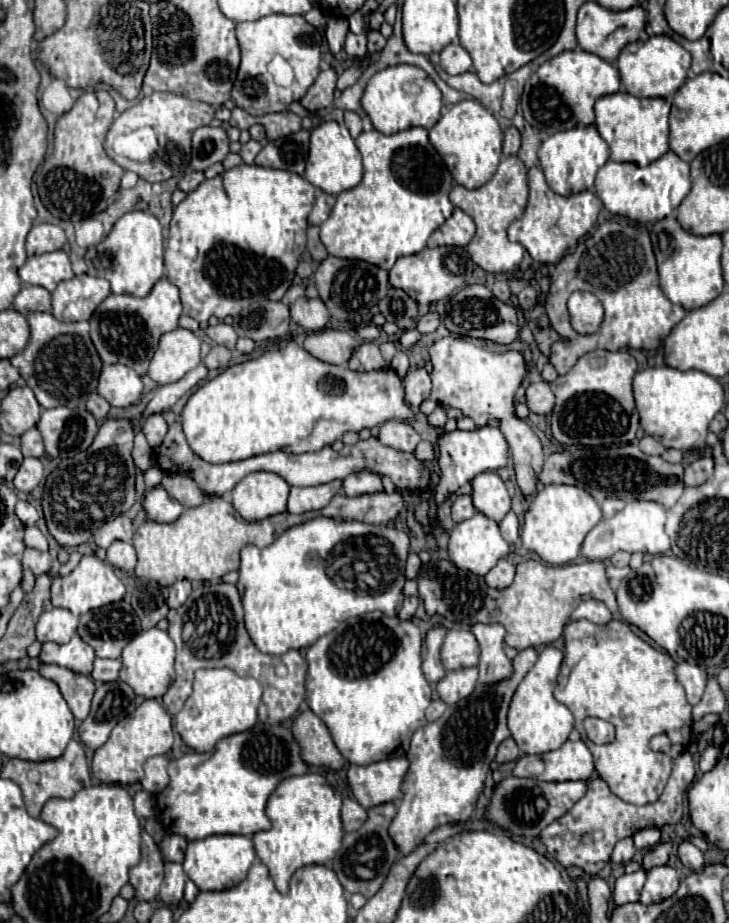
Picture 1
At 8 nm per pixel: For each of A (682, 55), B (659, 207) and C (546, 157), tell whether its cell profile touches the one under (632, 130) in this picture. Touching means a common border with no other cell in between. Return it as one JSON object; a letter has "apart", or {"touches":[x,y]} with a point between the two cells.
{"A":{"touches":[644,97]},"B":{"touches":[639,165]},"C":{"touches":[603,139]}}

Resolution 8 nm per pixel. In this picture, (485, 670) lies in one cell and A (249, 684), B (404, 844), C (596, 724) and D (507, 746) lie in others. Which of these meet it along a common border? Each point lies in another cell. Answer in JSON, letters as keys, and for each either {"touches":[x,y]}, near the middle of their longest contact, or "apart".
{"A":"apart","B":{"touches":[501,679]},"C":"apart","D":"apart"}

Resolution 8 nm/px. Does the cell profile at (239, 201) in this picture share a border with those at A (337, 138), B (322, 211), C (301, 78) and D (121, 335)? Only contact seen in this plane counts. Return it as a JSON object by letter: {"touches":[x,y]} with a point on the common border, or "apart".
{"A":{"touches":[310,182]},"B":{"touches":[312,207]},"C":"apart","D":{"touches":[173,284]}}

